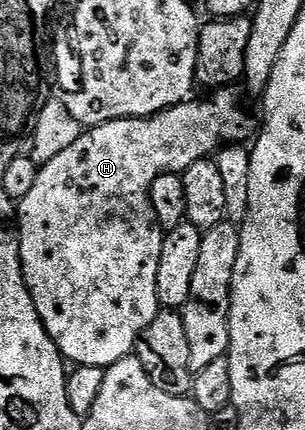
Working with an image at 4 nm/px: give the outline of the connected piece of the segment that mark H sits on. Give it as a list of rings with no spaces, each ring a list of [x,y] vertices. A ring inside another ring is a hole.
[[[231,87],[221,88],[213,91],[209,100],[196,101],[196,98],[189,99],[182,104],[175,104],[174,107],[159,112],[151,118],[138,120],[111,120],[97,128],[88,128],[74,146],[62,150],[58,158],[50,158],[39,169],[37,181],[30,189],[30,194],[18,202],[18,220],[20,216],[20,228],[18,227],[18,239],[20,241],[20,257],[22,258],[22,270],[24,281],[30,290],[30,298],[34,298],[34,306],[38,310],[38,318],[44,323],[44,329],[50,334],[52,341],[56,343],[56,349],[66,359],[73,359],[81,366],[98,366],[106,369],[114,362],[133,355],[136,351],[136,343],[140,336],[154,322],[154,318],[162,310],[158,298],[158,262],[162,258],[162,246],[166,235],[161,228],[158,218],[154,214],[154,206],[150,202],[150,186],[154,186],[154,178],[158,178],[167,172],[182,174],[194,162],[207,160],[221,147],[222,142],[244,142],[248,136],[248,120],[244,117],[242,109],[236,105],[236,96],[232,93]]]

